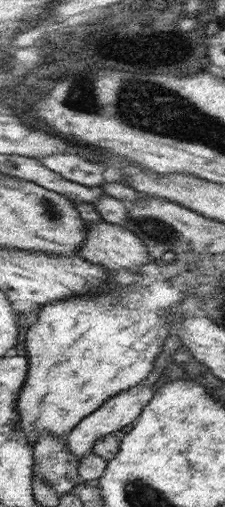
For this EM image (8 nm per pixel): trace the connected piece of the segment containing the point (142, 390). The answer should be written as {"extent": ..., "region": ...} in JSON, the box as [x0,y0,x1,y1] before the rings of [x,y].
{"extent":[67,382,156,460],"region":[[[142,382],[128,391],[121,391],[118,395],[113,395],[105,401],[94,413],[87,415],[72,431],[68,433],[67,442],[70,451],[75,454],[75,458],[80,460],[85,455],[93,451],[94,444],[99,439],[103,439],[107,435],[114,434],[118,430],[127,430],[130,423],[140,415],[142,409],[148,405],[148,401],[152,399],[156,391],[152,391],[152,387],[144,385]]]}

